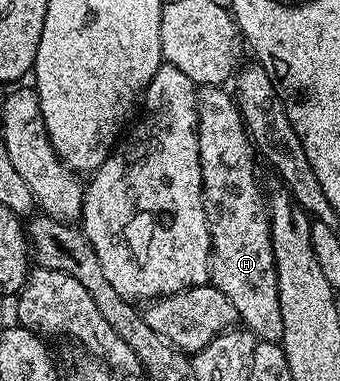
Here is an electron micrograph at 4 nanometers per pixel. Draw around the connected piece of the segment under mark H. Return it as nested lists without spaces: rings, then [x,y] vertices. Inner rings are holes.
[[[204,86],[198,91],[198,151],[202,177],[202,204],[210,229],[210,281],[236,308],[241,325],[264,342],[281,343],[284,336],[284,316],[280,316],[278,274],[274,271],[274,253],[270,235],[270,212],[264,190],[258,187],[254,171],[256,151],[246,126],[234,103],[231,91],[222,86]]]

